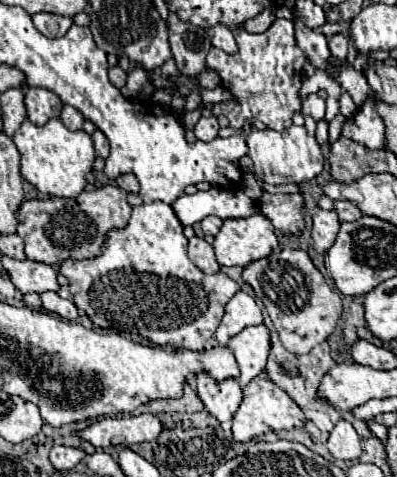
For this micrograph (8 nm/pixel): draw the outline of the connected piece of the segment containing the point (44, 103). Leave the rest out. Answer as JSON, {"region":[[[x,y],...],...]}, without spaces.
{"region":[[[26,89],[26,109],[28,119],[36,125],[44,125],[48,119],[54,119],[62,113],[62,101],[56,93],[48,89]]]}

